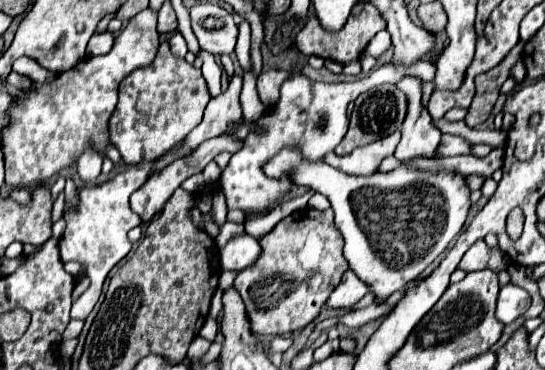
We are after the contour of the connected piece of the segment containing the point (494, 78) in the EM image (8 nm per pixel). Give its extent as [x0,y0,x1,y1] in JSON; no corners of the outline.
[465,41,525,127]

